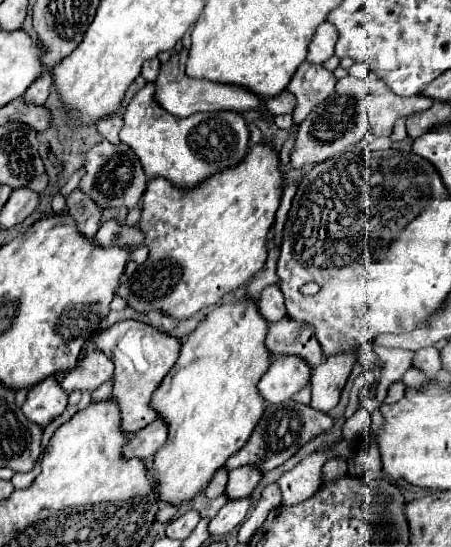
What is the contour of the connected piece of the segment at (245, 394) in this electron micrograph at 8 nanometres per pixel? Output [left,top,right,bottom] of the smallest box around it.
[147,299,271,505]

